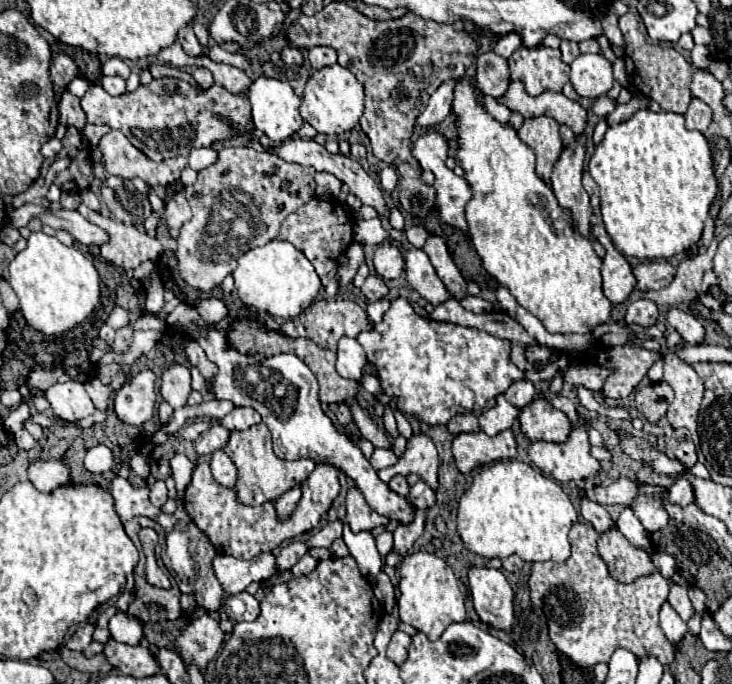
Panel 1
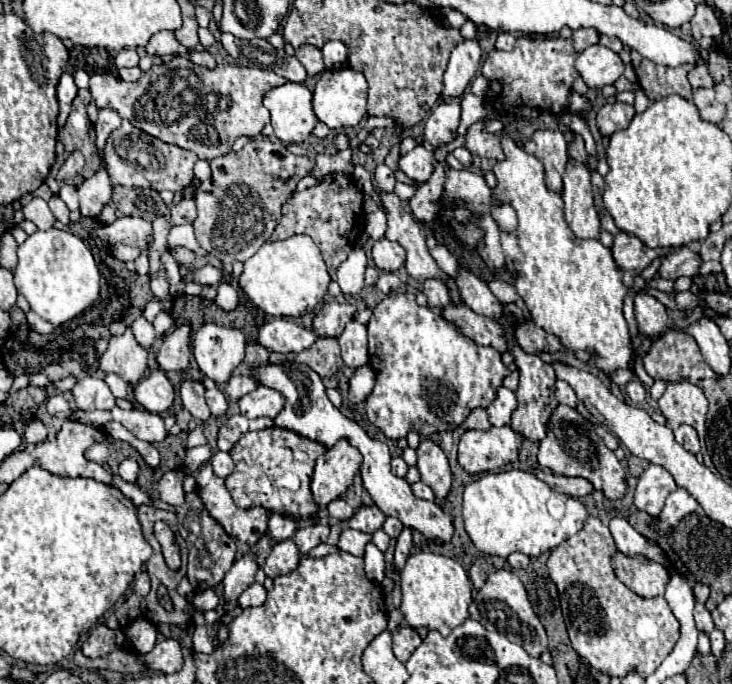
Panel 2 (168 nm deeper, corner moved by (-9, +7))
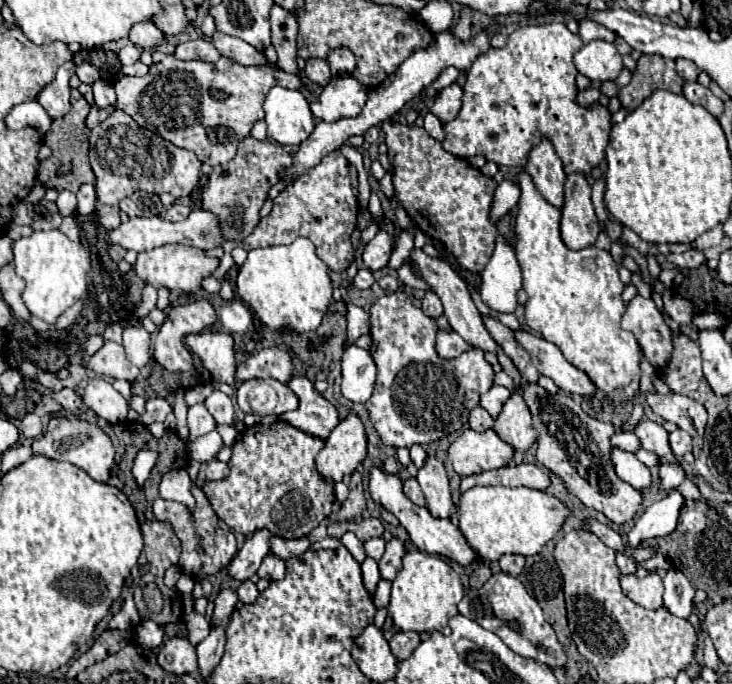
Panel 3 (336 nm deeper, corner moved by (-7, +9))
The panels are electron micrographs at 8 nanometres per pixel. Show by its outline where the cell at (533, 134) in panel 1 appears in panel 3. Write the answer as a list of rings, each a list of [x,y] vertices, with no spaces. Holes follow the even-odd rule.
[[[544,138],[540,144],[536,144],[528,154],[526,172],[530,172],[536,188],[540,194],[556,208],[564,204],[564,180],[566,172],[562,168],[562,160],[558,158],[552,142]]]

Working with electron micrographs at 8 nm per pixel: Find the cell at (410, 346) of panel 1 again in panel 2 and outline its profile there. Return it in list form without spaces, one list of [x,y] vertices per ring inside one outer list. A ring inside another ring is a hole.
[[[410,292],[390,294],[372,308],[368,342],[376,386],[366,398],[366,416],[392,440],[412,430],[424,438],[460,426],[474,408],[488,408],[508,374],[498,350],[470,342],[448,320],[418,306]]]

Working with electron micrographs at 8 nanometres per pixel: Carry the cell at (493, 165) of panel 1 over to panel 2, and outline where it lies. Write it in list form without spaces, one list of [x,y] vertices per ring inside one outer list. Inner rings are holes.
[[[502,134],[502,150],[506,154],[506,160],[496,162],[494,166],[498,186],[492,192],[498,200],[510,202],[514,206],[518,214],[518,228],[510,234],[502,232],[500,242],[506,254],[506,264],[512,270],[520,272],[520,278],[516,278],[514,286],[522,296],[532,322],[544,328],[548,334],[554,334],[562,342],[562,346],[578,360],[584,360],[590,368],[596,368],[606,376],[614,374],[620,368],[632,368],[634,350],[626,320],[622,316],[622,300],[628,294],[628,288],[622,284],[622,270],[616,266],[610,248],[602,246],[598,240],[580,240],[572,234],[564,220],[562,196],[546,188],[544,168],[536,156],[528,156],[508,134]]]

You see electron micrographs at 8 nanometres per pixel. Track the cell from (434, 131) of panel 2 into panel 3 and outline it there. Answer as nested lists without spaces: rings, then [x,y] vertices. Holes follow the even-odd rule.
[[[452,84],[452,86],[448,86],[436,94],[430,112],[436,118],[440,118],[442,124],[446,124],[458,116],[460,106],[462,106],[462,88],[458,84]]]

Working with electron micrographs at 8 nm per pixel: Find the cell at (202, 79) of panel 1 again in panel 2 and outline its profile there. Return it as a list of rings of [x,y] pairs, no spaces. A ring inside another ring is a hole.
[[[192,50],[190,52],[190,60],[198,66],[206,66],[206,68],[214,68],[216,66],[216,58],[212,52],[204,50],[204,52],[198,52],[198,50]]]

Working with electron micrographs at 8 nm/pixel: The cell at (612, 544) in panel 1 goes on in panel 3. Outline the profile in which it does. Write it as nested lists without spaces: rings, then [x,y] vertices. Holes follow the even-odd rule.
[[[622,574],[620,576],[620,584],[624,594],[634,600],[636,604],[644,606],[644,608],[662,608],[662,594],[664,594],[664,586],[662,586],[662,578],[656,574],[638,578],[636,574]]]

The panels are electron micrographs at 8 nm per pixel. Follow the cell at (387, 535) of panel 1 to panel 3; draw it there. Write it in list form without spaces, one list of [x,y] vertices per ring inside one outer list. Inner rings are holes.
[[[376,536],[376,538],[370,538],[364,542],[364,548],[366,548],[366,556],[372,556],[374,560],[380,560],[382,554],[384,554],[384,538],[382,536]]]

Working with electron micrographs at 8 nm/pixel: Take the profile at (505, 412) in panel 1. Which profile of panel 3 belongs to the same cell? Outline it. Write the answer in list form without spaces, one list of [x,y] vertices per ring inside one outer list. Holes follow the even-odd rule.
[[[492,386],[486,394],[482,394],[480,406],[482,406],[484,410],[488,410],[488,414],[490,414],[492,418],[498,418],[500,410],[502,410],[504,402],[510,398],[510,394],[512,394],[512,392],[510,392],[508,388],[504,388],[504,386]]]

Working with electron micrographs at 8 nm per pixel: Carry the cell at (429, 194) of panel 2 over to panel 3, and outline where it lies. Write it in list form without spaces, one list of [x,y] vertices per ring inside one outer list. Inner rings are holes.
[[[550,22],[550,24],[536,24],[536,26],[522,26],[516,28],[508,36],[508,44],[504,48],[488,48],[480,54],[464,84],[464,98],[462,108],[456,120],[444,124],[446,138],[442,148],[458,158],[470,156],[484,156],[488,162],[496,162],[508,168],[524,168],[528,152],[536,146],[542,138],[548,138],[556,154],[560,156],[566,174],[570,172],[584,172],[588,174],[602,158],[604,150],[610,144],[610,128],[612,128],[612,114],[606,106],[594,104],[590,108],[582,108],[576,104],[576,74],[572,56],[582,48],[582,42],[576,34],[572,34],[564,22]]]

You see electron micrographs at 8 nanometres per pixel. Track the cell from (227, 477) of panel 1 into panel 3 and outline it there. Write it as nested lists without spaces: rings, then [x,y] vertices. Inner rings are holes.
[[[212,458],[208,462],[208,468],[206,468],[206,480],[222,480],[222,478],[228,476],[228,472],[230,472],[230,468],[228,468],[226,462]]]

